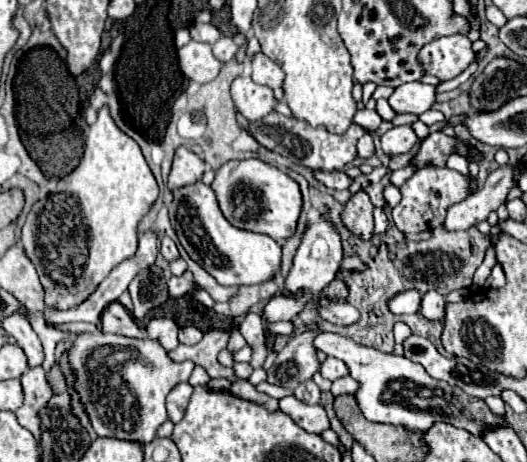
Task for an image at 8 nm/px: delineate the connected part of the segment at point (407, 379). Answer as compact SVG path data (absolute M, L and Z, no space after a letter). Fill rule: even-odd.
M322 332L314 338L314 346L324 348L326 354L342 358L350 370L350 376L360 384L355 396L364 417L372 422L386 422L396 426L406 426L410 430L430 430L438 422L464 428L474 436L482 436L488 430L506 424L506 418L494 414L484 400L462 392L458 386L434 380L420 364L406 360L404 356L386 354L368 346L358 346L352 340Z

